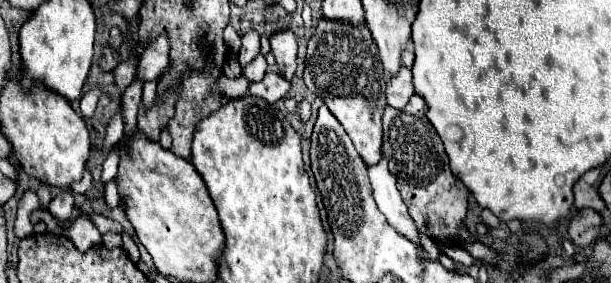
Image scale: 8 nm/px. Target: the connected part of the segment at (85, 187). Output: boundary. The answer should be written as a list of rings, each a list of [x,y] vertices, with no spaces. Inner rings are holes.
[[[86,170],[84,172],[84,178],[80,182],[74,182],[72,184],[72,190],[78,192],[78,194],[88,194],[92,190],[92,174]]]

